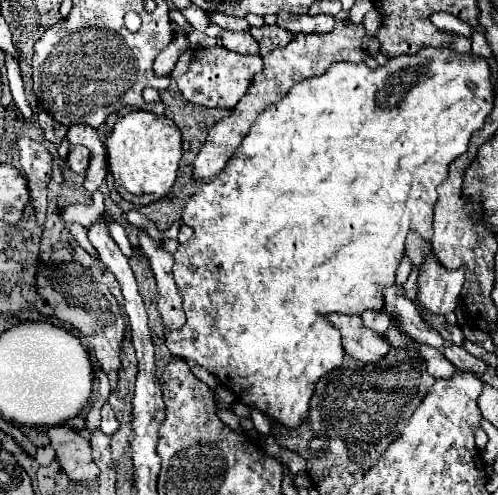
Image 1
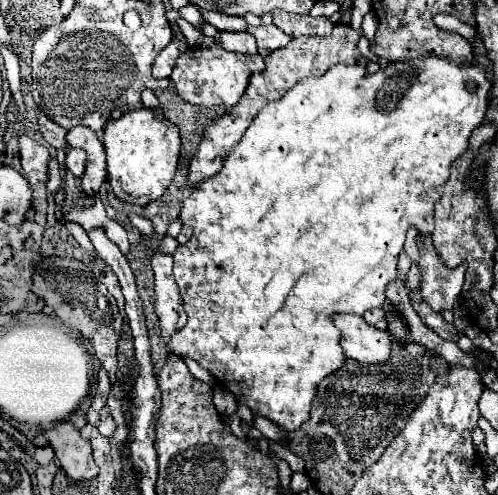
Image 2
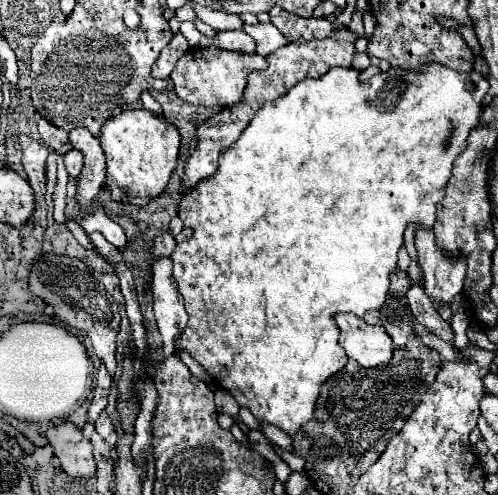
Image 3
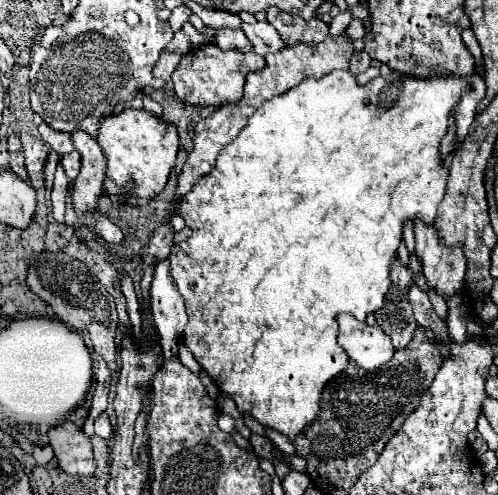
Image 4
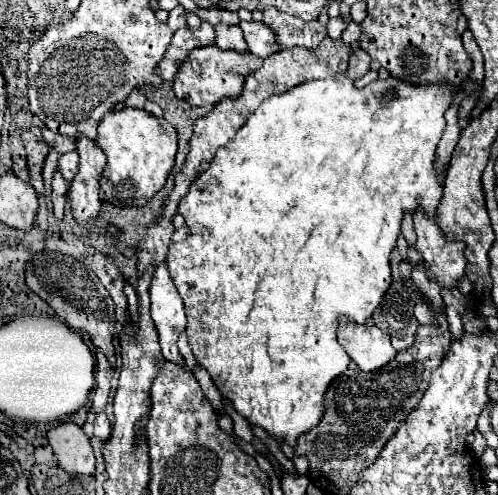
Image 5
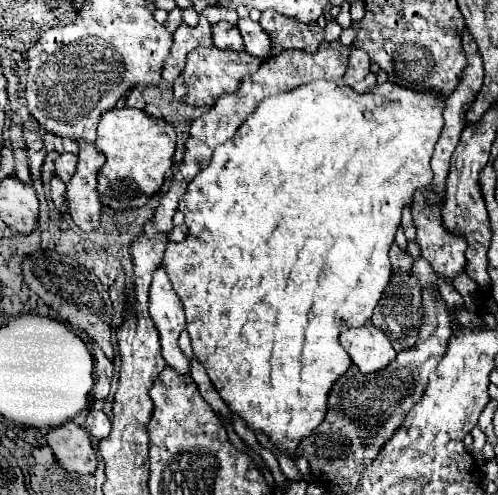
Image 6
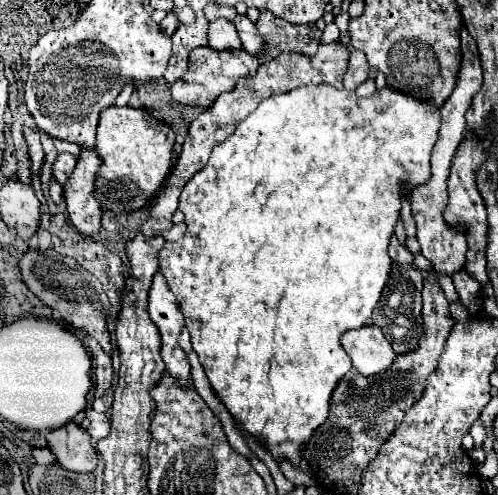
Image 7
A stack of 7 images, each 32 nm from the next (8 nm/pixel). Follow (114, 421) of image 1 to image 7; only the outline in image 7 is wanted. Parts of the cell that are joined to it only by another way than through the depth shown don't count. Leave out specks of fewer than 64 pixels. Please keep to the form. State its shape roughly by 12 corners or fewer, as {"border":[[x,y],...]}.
{"border":[[104,412],[90,414],[86,430],[94,440],[110,434]]}

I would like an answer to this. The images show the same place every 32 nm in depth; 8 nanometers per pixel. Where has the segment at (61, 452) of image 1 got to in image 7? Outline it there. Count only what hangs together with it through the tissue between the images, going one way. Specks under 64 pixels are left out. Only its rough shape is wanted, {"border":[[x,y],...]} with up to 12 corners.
{"border":[[68,422],[46,434],[64,470],[96,470],[90,434]]}

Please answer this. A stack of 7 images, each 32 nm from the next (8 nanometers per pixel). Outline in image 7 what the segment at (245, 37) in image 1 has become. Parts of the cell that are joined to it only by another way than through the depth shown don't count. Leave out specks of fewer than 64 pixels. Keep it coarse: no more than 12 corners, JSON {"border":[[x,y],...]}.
{"border":[[228,20],[210,22],[210,48],[242,48]]}

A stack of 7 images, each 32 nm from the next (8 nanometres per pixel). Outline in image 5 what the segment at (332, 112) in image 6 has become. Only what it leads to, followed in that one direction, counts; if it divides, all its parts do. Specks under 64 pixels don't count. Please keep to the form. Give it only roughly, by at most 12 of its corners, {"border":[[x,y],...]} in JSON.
{"border":[[458,92],[264,100],[178,204],[196,362],[290,446]]}

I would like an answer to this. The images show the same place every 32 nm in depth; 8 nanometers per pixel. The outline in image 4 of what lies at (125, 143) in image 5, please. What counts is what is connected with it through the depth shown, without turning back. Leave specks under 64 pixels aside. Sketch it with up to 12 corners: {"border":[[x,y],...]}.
{"border":[[146,110],[104,120],[104,192],[144,206],[176,166],[176,128]]}

